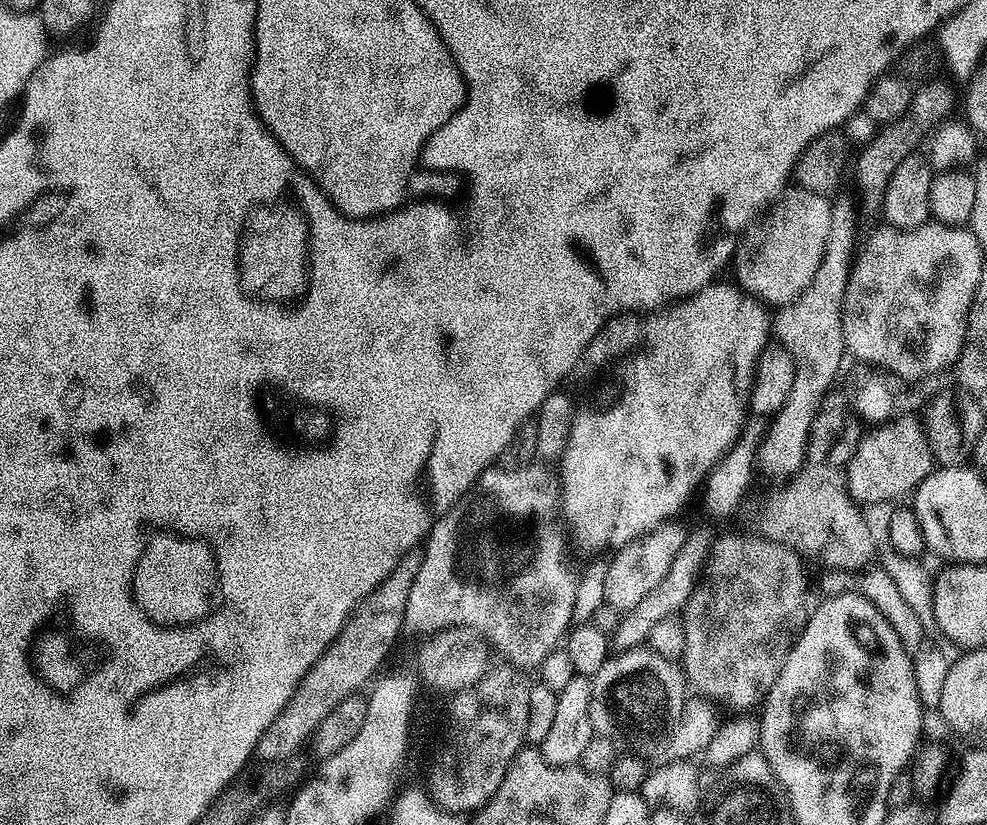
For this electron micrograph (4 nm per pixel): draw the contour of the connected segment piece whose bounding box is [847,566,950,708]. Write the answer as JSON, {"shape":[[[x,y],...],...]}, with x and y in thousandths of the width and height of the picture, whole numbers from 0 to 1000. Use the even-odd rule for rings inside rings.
{"shape":[[[876,687],[874,691],[860,697],[858,712],[877,724],[891,739],[894,749],[898,749],[898,754],[902,754],[902,759],[906,759],[906,768],[910,768],[910,773],[926,807],[926,827],[930,832],[933,855],[936,858],[951,858],[954,832],[958,828],[963,801],[954,798],[954,788],[950,788],[948,777],[942,770],[941,762],[934,759],[934,749],[930,749],[930,744],[926,744],[926,738],[916,728],[910,710],[906,710],[906,701],[902,701],[902,696],[896,687],[883,687]]]}

